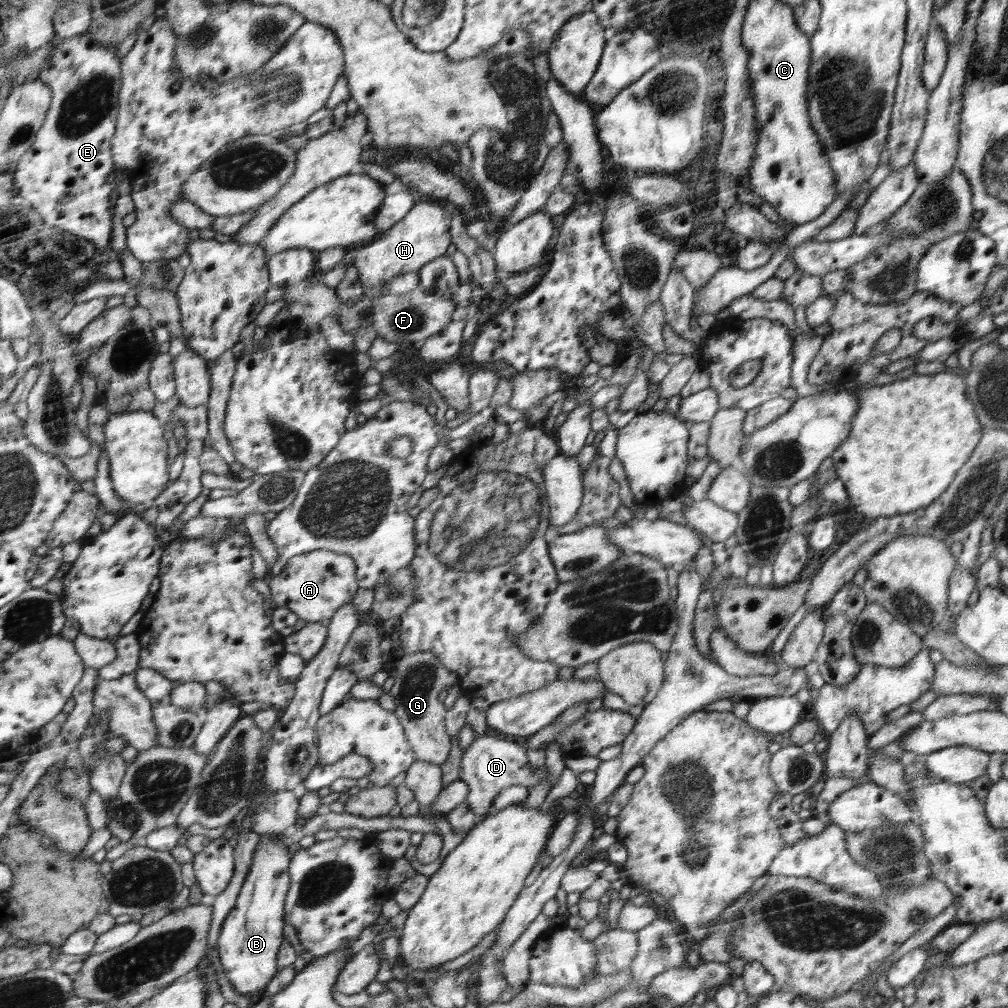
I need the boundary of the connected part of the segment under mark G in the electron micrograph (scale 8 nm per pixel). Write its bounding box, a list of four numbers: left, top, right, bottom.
[389,652,460,764]

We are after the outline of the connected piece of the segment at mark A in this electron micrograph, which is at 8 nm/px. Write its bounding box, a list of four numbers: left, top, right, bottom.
[267,549,359,623]

